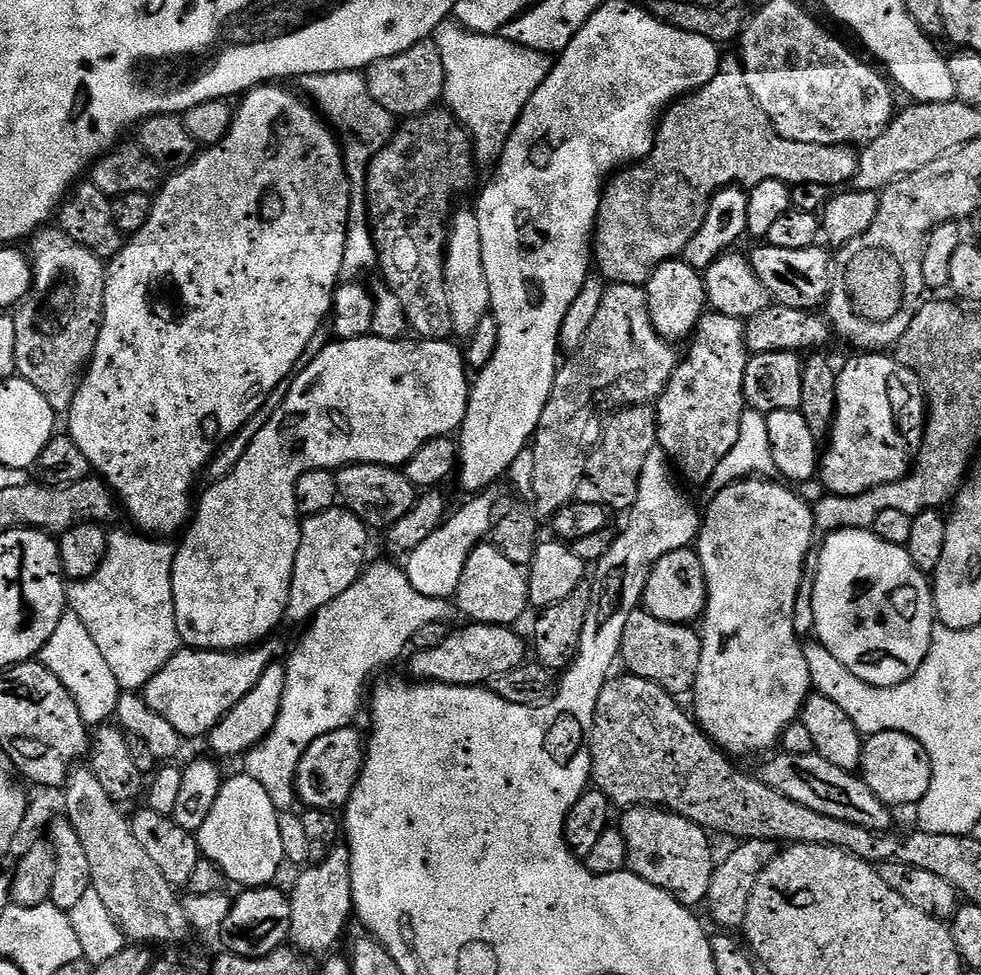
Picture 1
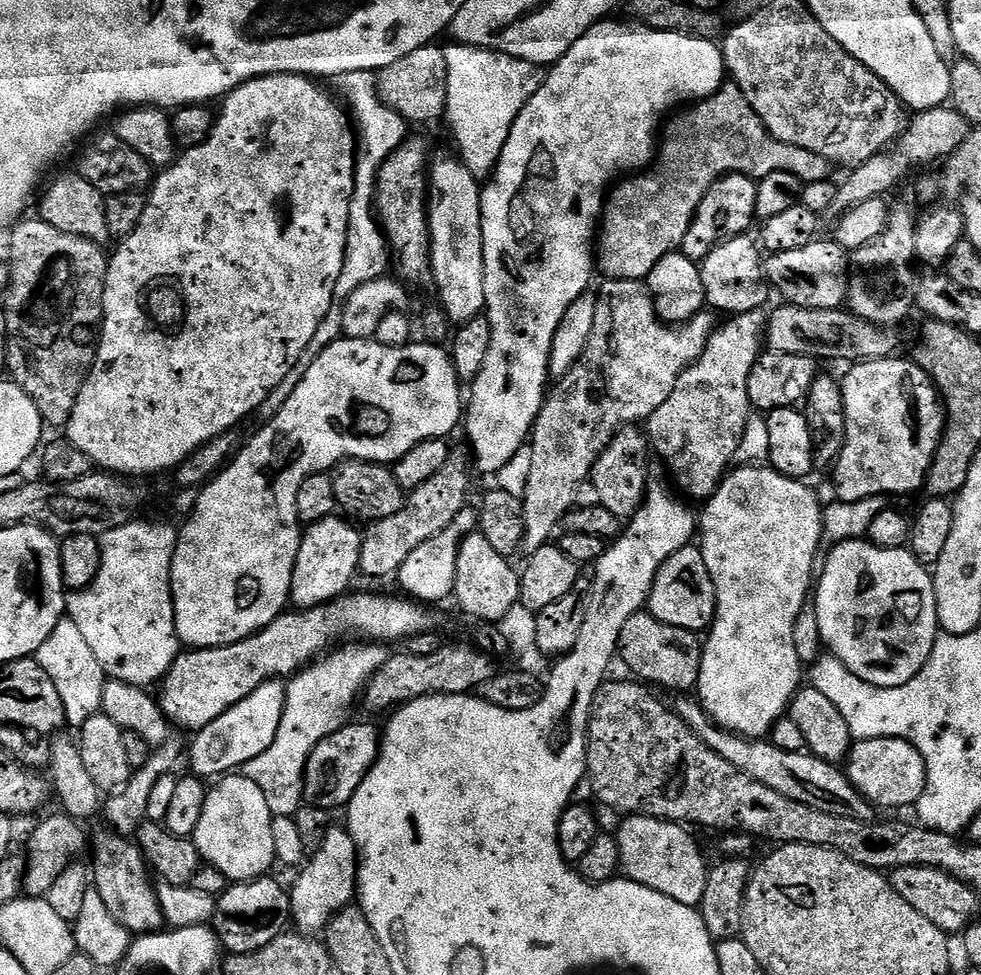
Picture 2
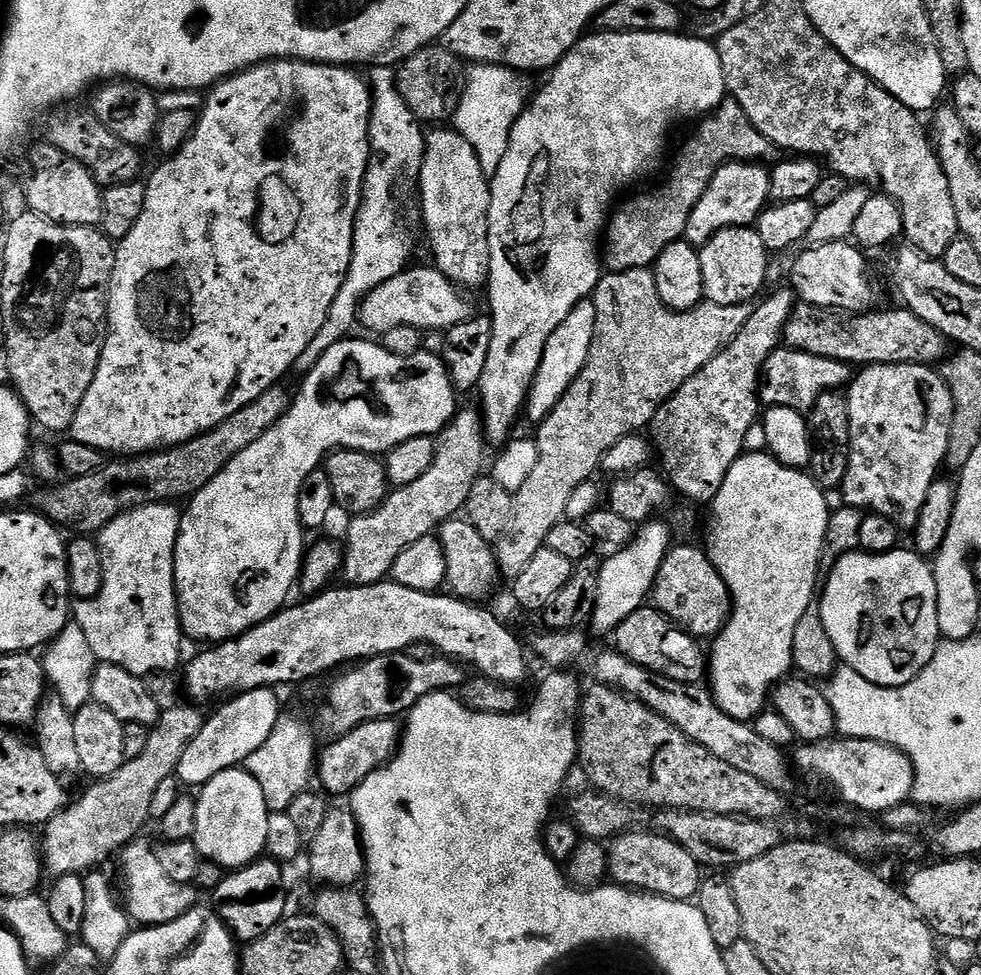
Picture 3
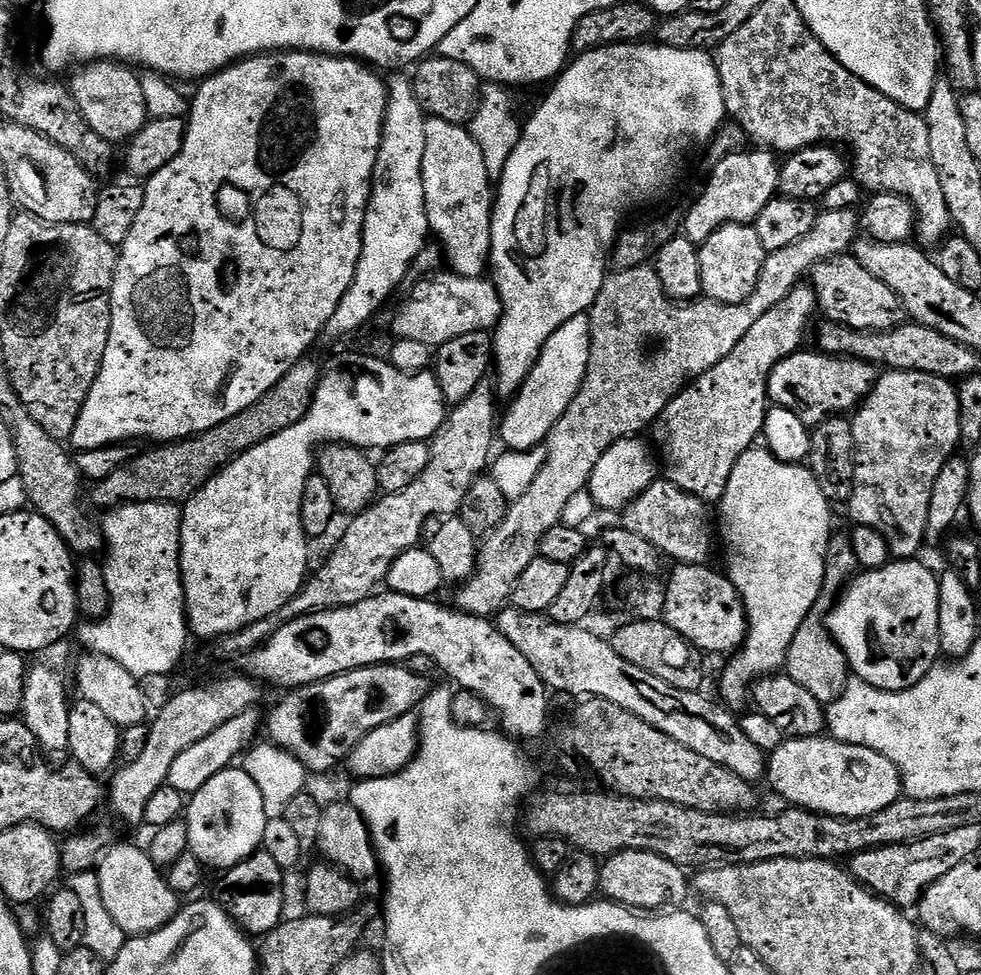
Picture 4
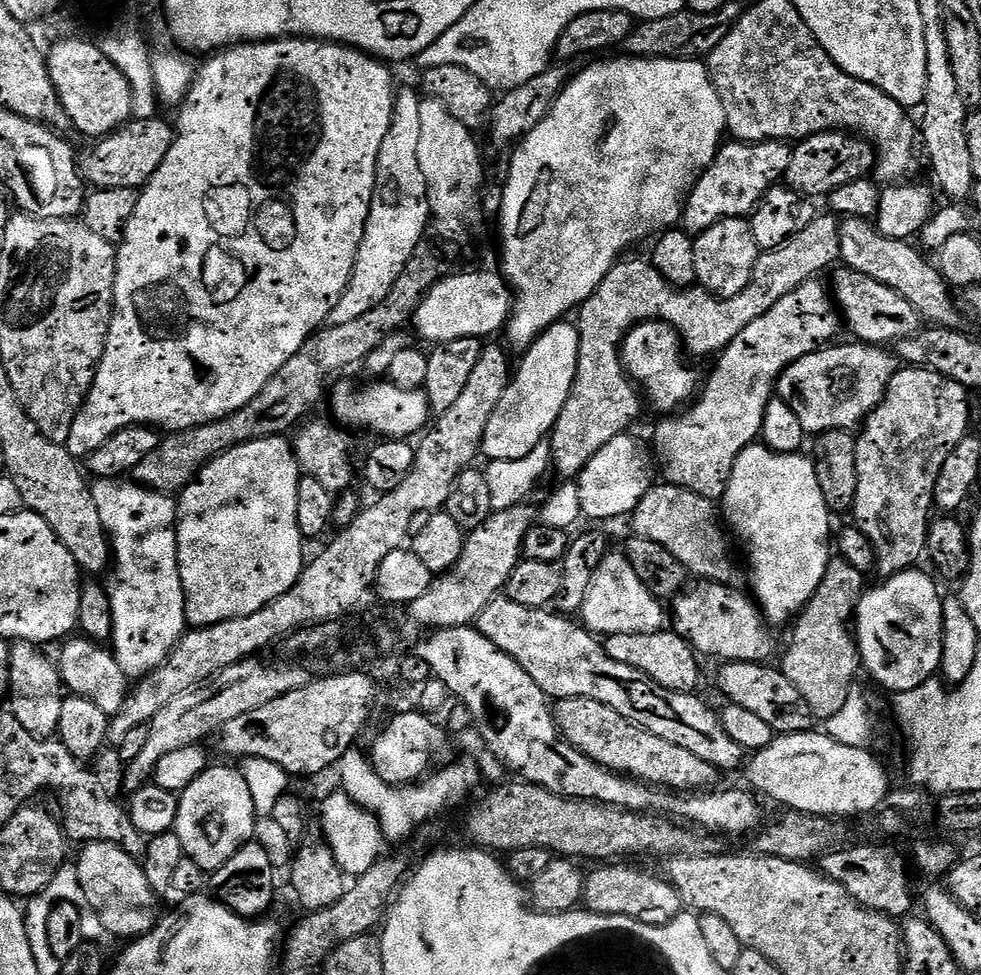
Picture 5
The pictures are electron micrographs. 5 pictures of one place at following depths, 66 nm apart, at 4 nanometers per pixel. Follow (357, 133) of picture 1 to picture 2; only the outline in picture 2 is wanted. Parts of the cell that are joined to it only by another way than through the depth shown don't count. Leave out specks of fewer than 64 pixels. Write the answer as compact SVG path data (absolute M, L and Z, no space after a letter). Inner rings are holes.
M347 72L335 77L334 80L334 84L340 87L339 95L341 97L348 96L346 104L350 109L355 131L358 133L354 198L350 202L346 258L342 266L342 274L338 274L338 282L334 290L334 301L336 302L348 300L350 294L354 294L354 290L358 290L358 286L366 286L366 282L374 282L389 275L390 249L388 237L384 235L384 230L381 228L376 214L376 181L380 177L384 163L410 136L410 125L407 120L393 118L388 114L368 116L368 80L370 80L370 76L367 72Z

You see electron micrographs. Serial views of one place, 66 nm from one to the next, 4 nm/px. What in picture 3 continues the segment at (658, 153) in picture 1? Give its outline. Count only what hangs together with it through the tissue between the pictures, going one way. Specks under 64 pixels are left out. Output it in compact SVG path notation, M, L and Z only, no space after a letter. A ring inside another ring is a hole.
M731 98L724 99L714 111L703 117L695 125L695 128L696 136L690 137L681 146L680 153L677 154L676 161L672 164L672 177L669 178L668 184L660 184L657 188L642 193L637 200L626 201L621 208L619 205L611 213L602 237L602 264L608 272L652 268L656 259L662 254L662 250L666 250L666 246L670 246L675 240L683 237L686 222L690 222L690 210L694 210L694 206L698 206L698 198L702 198L702 194L706 194L706 186L710 186L710 182L721 164L768 162L764 160L773 159L772 161L775 161L777 159L778 149L776 145L769 142L762 134L758 134L758 130L754 130L750 118L746 118L742 106L738 106L738 102Z

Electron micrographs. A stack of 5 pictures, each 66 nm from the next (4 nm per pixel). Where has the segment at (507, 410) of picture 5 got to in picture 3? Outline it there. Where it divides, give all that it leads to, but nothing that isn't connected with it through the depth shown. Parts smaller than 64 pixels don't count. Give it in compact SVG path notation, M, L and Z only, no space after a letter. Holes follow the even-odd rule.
M589 298L574 306L561 326L551 334L543 351L542 362L539 363L538 374L535 375L528 398L525 400L525 415L529 416L534 424L539 424L553 412L554 406L565 396L566 390L585 368L596 328L597 308Z

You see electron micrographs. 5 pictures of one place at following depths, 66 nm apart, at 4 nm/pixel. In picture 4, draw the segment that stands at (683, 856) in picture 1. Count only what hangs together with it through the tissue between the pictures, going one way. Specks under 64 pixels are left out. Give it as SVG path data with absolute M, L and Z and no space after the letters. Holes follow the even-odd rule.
M626 850L615 852L600 865L599 891L614 904L622 904L633 910L664 910L669 906L680 906L690 892L690 876L681 865L670 862L670 858L662 858L662 854L654 854L646 850Z

